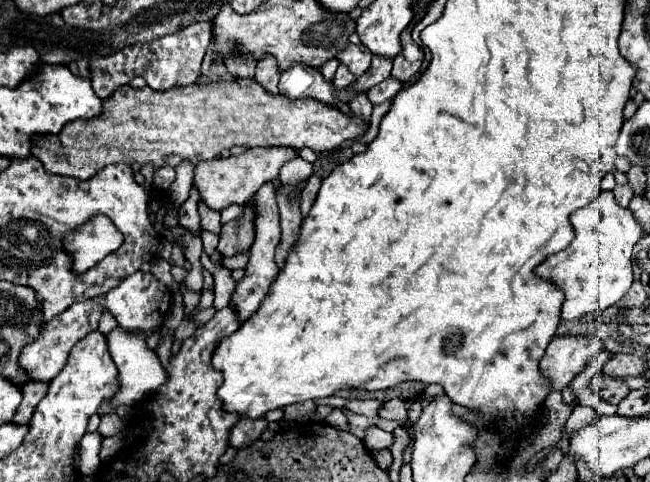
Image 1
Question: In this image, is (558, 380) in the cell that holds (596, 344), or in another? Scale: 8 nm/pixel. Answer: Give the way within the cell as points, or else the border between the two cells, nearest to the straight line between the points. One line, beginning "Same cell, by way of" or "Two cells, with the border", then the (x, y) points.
Same cell, by way of (576, 363)

